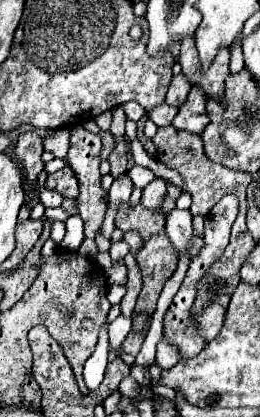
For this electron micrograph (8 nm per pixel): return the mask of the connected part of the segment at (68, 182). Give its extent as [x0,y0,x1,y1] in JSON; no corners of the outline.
[44,165,78,199]

